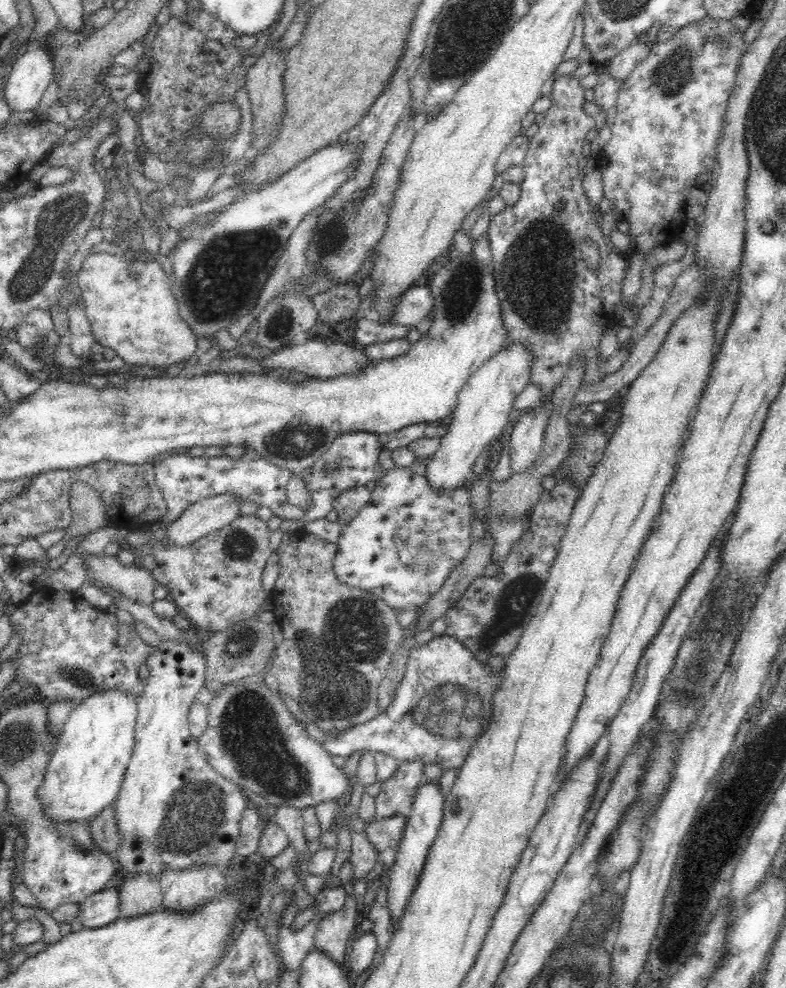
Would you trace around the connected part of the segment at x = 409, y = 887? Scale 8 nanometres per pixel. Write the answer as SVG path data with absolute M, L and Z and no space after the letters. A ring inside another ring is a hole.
M424 781L416 788L412 796L412 806L407 811L408 817L403 827L401 840L398 842L397 854L390 874L390 883L387 888L387 905L392 920L400 920L400 916L406 910L408 898L412 896L419 874L426 864L426 856L430 850L432 842L436 838L443 818L443 802L445 795L441 793L438 781Z

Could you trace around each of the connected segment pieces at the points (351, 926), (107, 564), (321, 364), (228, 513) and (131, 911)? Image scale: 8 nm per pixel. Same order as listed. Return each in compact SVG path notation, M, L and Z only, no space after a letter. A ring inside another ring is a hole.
M354 883L342 884L345 894L345 904L342 909L328 913L316 926L313 938L313 948L323 952L340 967L346 968L346 951L354 938L356 916L360 911L360 904L353 896Z
M88 555L86 571L90 579L120 591L136 603L151 606L156 600L153 595L156 580L151 570L140 566L140 563L124 567L116 556Z
M312 336L304 344L292 345L283 347L278 351L272 351L272 354L264 357L261 363L259 361L256 362L258 362L259 367L262 367L262 370L266 369L266 372L270 369L280 368L288 372L302 372L312 376L312 378L326 379L336 378L336 376L352 376L352 374L360 372L364 366L368 366L371 360L365 351L357 347L353 348L337 341L325 342L321 338Z
M230 493L200 500L169 524L163 540L176 548L189 546L210 532L231 524L240 515L241 502Z
M152 873L127 877L120 886L119 899L120 916L126 919L164 907L159 879Z

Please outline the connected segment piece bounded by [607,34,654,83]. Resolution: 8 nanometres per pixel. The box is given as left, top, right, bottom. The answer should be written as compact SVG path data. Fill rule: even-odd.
M650 34L650 37L650 40L653 41L652 44L649 42L650 40L647 40L644 44L634 42L629 48L613 56L609 60L610 66L607 68L608 75L616 79L616 81L624 83L634 68L636 68L637 64L643 58L646 58L646 55L650 54L650 50L654 46L654 35Z

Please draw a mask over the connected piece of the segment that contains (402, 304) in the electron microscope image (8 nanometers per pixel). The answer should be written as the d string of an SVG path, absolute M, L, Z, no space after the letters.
M413 286L404 292L404 296L396 301L393 315L389 322L400 326L414 327L422 322L432 311L433 299L430 288L426 286Z

